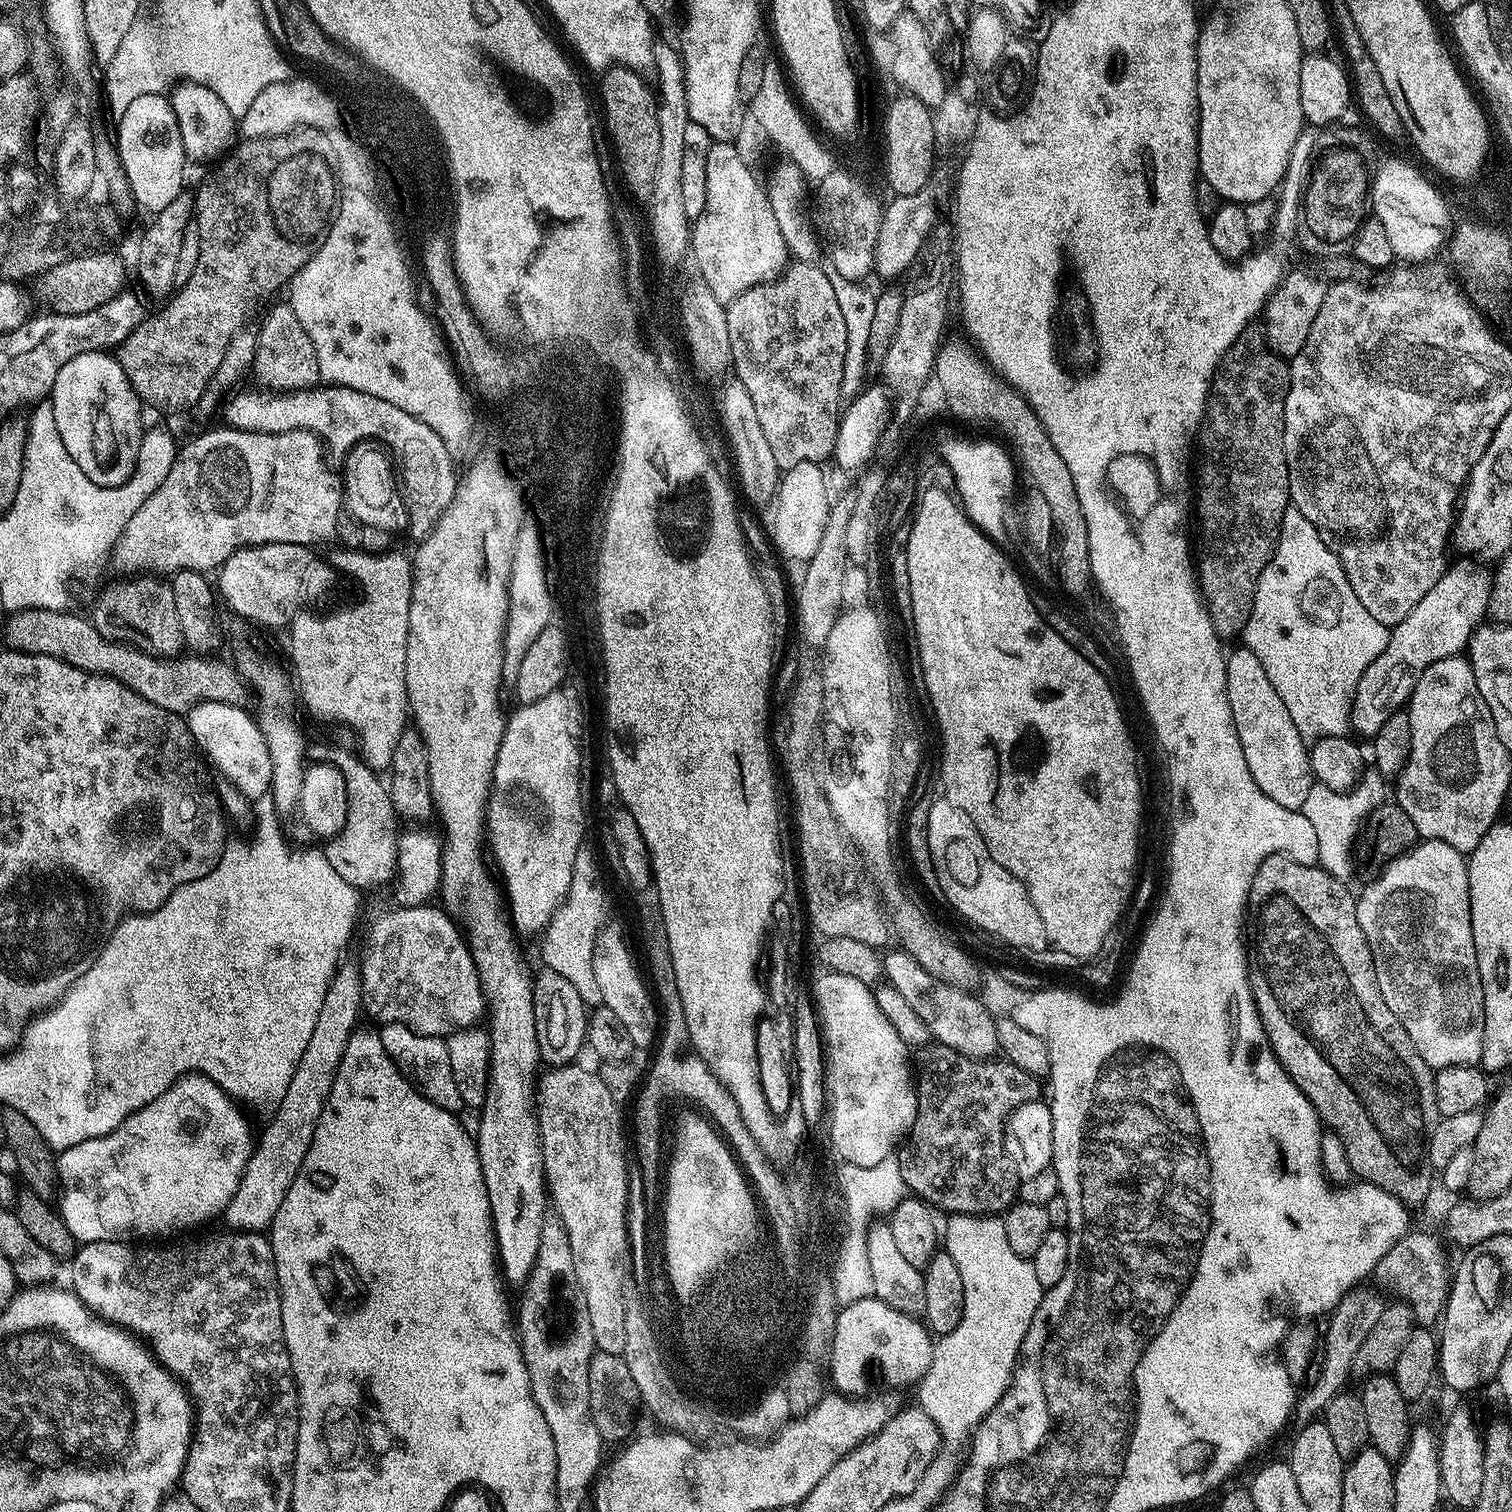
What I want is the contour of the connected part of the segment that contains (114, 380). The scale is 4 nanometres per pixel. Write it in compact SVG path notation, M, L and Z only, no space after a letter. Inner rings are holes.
M107 351L83 352L75 360L66 362L66 366L58 370L58 378L54 378L50 403L62 446L66 446L66 454L70 454L74 462L78 462L78 470L82 470L82 474L86 474L90 482L96 483L100 488L117 488L132 479L136 469L135 460L140 453L142 404L139 399L134 398L132 387L124 379L124 372Z

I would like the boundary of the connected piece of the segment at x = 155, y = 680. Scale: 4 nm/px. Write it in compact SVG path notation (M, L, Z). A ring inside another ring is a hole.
M27 608L21 612L13 612L4 624L4 640L9 649L14 652L24 652L28 656L49 656L58 658L78 670L86 670L89 674L109 676L122 686L142 694L146 702L154 702L154 706L162 706L167 712L187 714L199 704L206 702L222 702L223 704L243 705L246 683L235 667L230 663L223 664L220 658L201 658L196 654L184 654L179 658L159 658L149 652L141 652L139 647L127 642L113 642L98 634L91 619L75 616L72 610L46 610L45 608Z

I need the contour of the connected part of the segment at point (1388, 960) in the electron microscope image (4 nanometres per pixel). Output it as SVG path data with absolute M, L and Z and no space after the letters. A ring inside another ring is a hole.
M1425 839L1417 843L1415 848L1405 852L1396 860L1384 865L1383 872L1375 880L1363 885L1364 893L1359 893L1356 901L1358 910L1358 926L1362 926L1362 934L1366 934L1366 942L1370 946L1370 954L1374 958L1374 970L1378 978L1378 990L1382 990L1382 998L1386 998L1386 1006L1394 1010L1394 1018L1402 1022L1406 1034L1410 1034L1410 1042L1414 1042L1414 1050L1422 1054L1422 1062L1426 1062L1433 1070L1450 1066L1476 1066L1482 1058L1482 1034L1484 1033L1484 1001L1480 987L1482 978L1478 974L1478 954L1474 950L1474 930L1470 922L1470 882L1468 881L1468 861L1465 853L1454 850L1454 846L1446 846L1446 842Z

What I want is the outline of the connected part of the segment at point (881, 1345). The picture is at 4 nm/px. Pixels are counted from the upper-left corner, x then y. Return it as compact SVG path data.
M875 1298L859 1300L839 1309L831 1357L831 1371L864 1372L871 1360L880 1360L888 1372L908 1372L912 1382L919 1382L930 1366L933 1337L919 1319L892 1309Z

